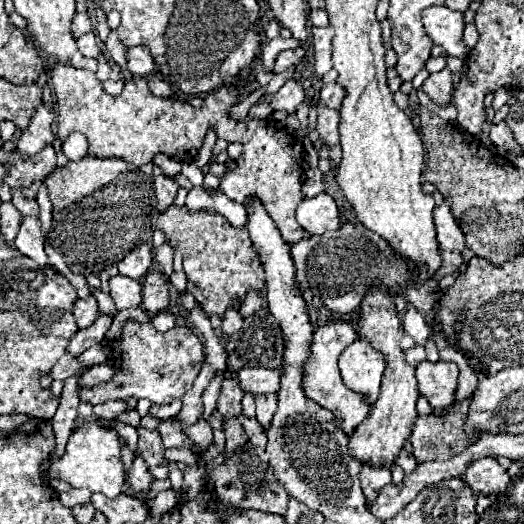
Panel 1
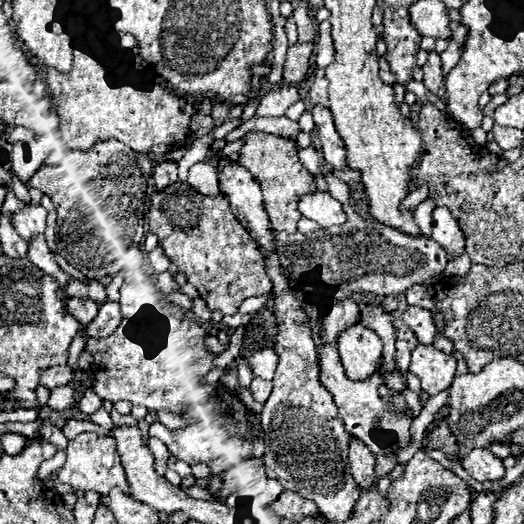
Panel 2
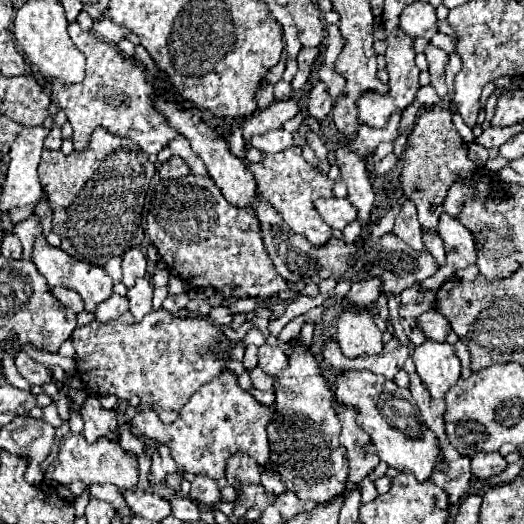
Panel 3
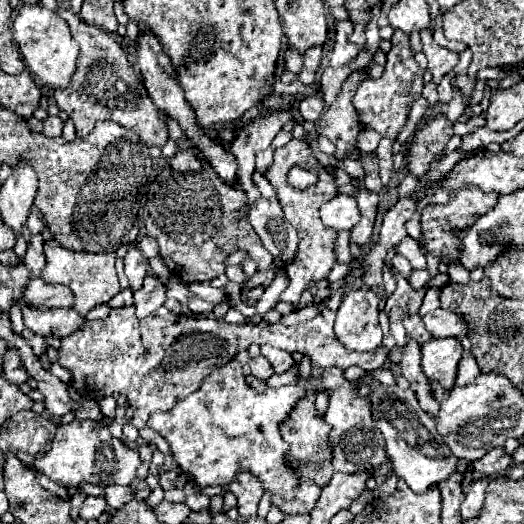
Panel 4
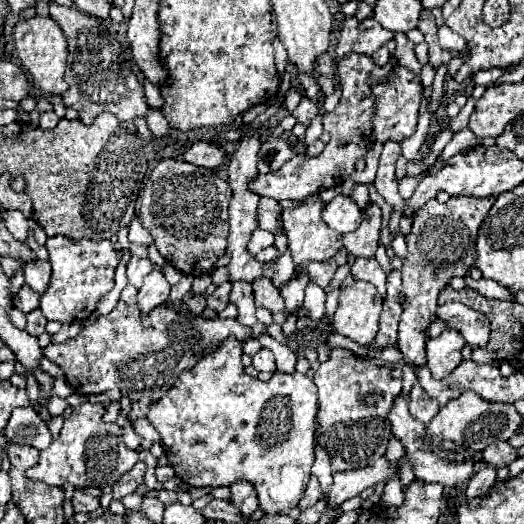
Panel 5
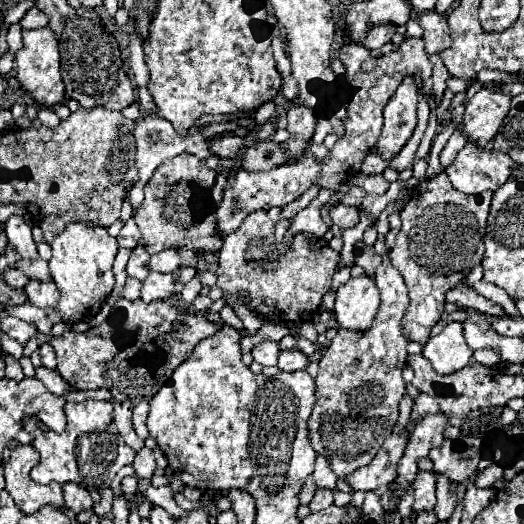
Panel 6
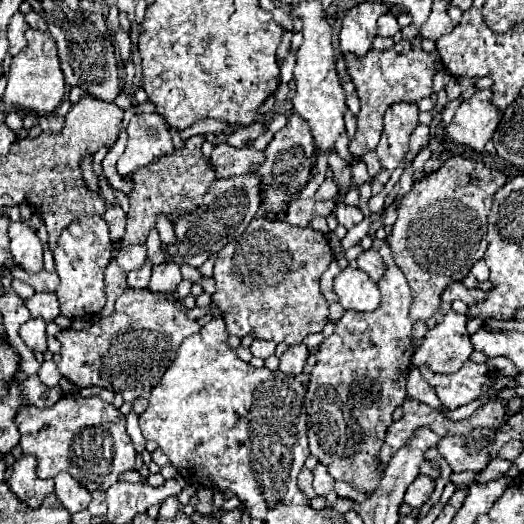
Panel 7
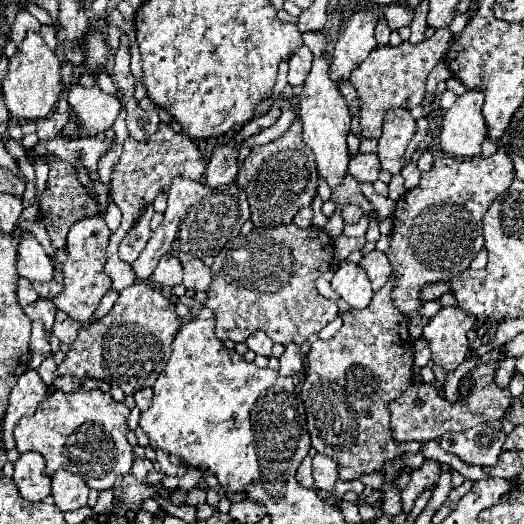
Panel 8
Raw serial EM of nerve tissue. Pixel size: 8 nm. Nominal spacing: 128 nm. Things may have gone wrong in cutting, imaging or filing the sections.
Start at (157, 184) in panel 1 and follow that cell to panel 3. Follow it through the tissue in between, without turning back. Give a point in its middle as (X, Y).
(175, 168)

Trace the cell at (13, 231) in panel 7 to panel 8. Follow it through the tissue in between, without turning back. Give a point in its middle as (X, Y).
(33, 263)

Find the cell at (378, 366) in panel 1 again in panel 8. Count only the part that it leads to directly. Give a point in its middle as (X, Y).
(353, 284)

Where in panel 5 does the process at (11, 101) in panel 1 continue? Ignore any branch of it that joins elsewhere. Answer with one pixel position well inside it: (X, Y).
(9, 81)

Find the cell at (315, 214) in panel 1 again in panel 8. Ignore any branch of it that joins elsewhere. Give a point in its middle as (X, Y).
(352, 215)

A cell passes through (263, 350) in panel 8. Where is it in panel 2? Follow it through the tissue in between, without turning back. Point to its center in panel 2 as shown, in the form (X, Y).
(260, 389)

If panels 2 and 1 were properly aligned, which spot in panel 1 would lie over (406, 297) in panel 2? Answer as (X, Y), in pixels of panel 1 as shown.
(409, 301)

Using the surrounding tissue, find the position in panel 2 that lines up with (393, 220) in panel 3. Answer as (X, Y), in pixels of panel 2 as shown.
(390, 216)

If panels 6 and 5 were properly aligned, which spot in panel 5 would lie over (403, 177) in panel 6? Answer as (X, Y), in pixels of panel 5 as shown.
(403, 177)

